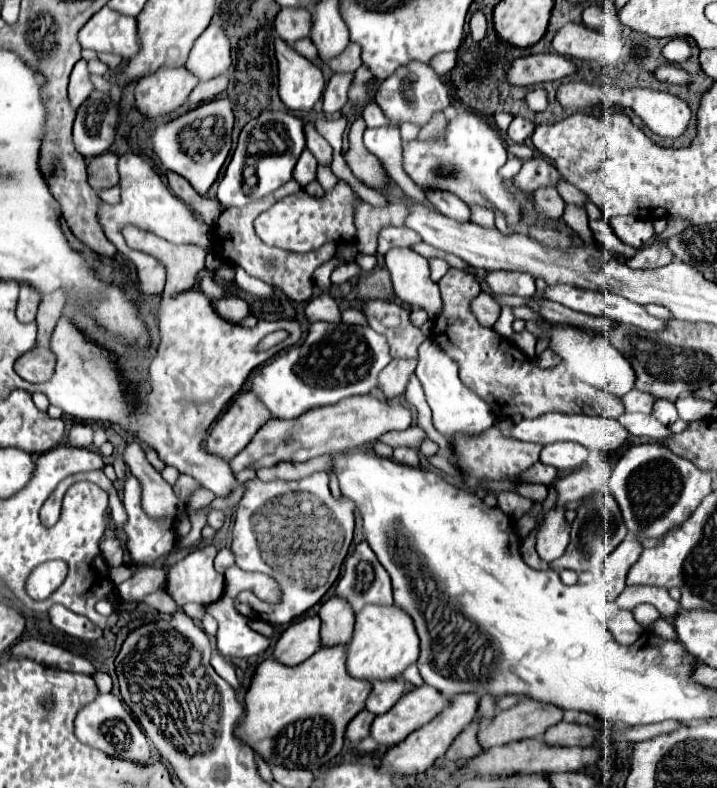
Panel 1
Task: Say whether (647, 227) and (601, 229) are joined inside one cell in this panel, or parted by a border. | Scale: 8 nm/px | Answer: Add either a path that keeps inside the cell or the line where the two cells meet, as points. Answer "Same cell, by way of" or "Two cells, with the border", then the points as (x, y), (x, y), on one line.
Two cells, with the border (608, 219), (611, 228), (615, 231), (615, 234), (625, 244), (627, 244), (627, 246), (632, 246), (633, 248), (636, 248), (638, 251)

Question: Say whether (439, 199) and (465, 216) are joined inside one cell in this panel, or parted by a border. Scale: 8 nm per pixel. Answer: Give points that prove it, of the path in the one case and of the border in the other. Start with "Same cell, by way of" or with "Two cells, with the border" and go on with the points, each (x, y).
Same cell, by way of (449, 211)

